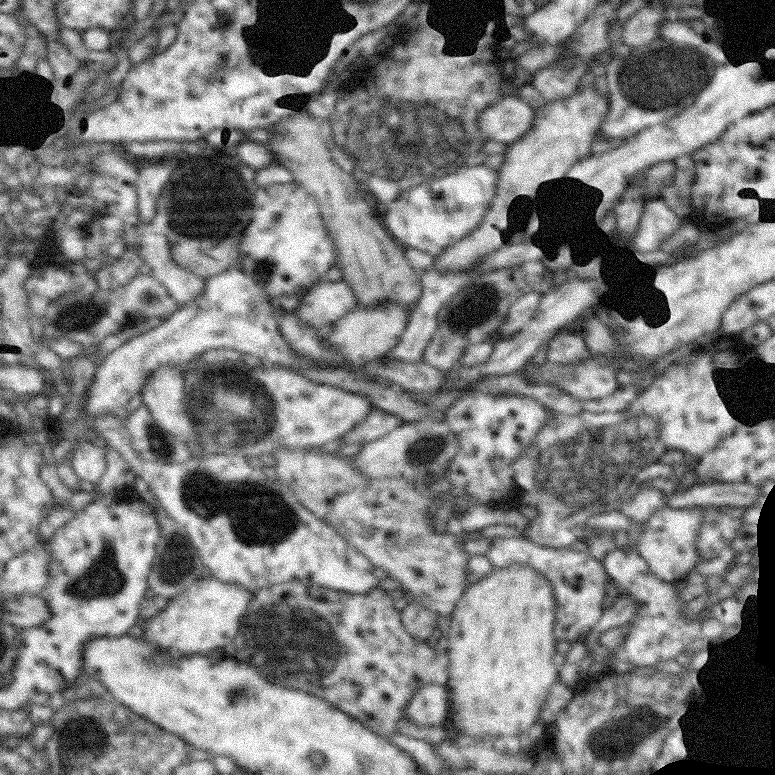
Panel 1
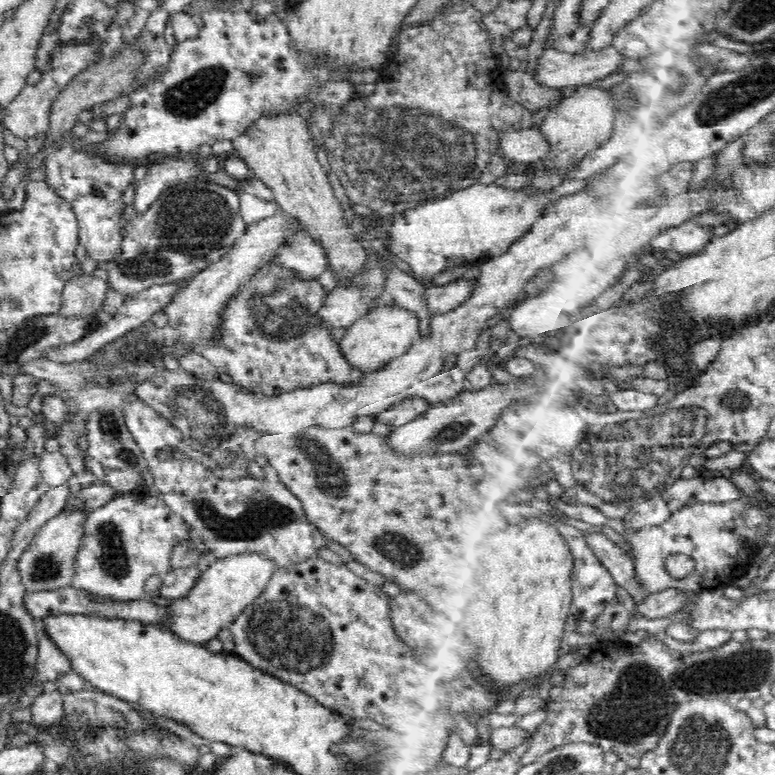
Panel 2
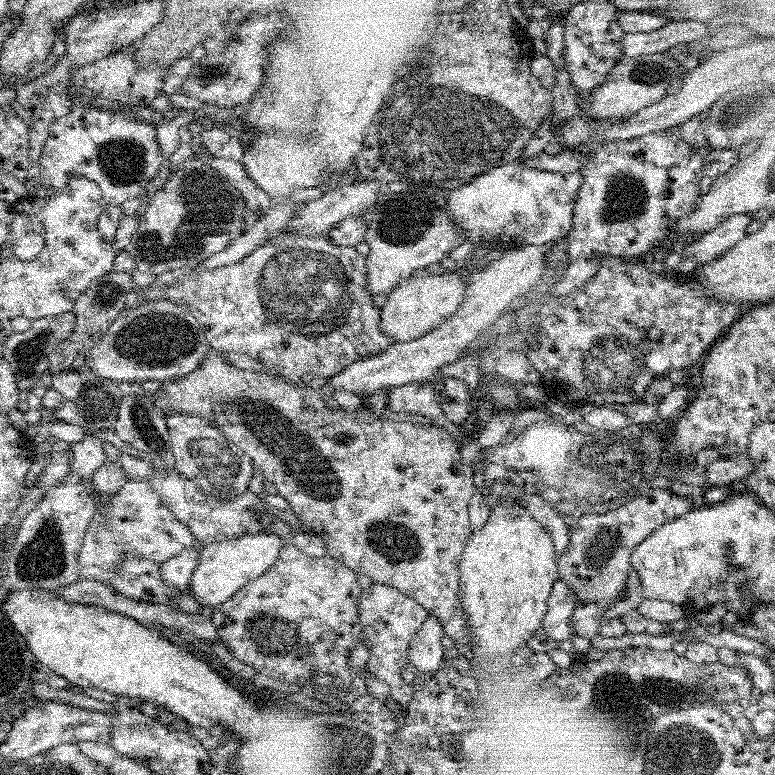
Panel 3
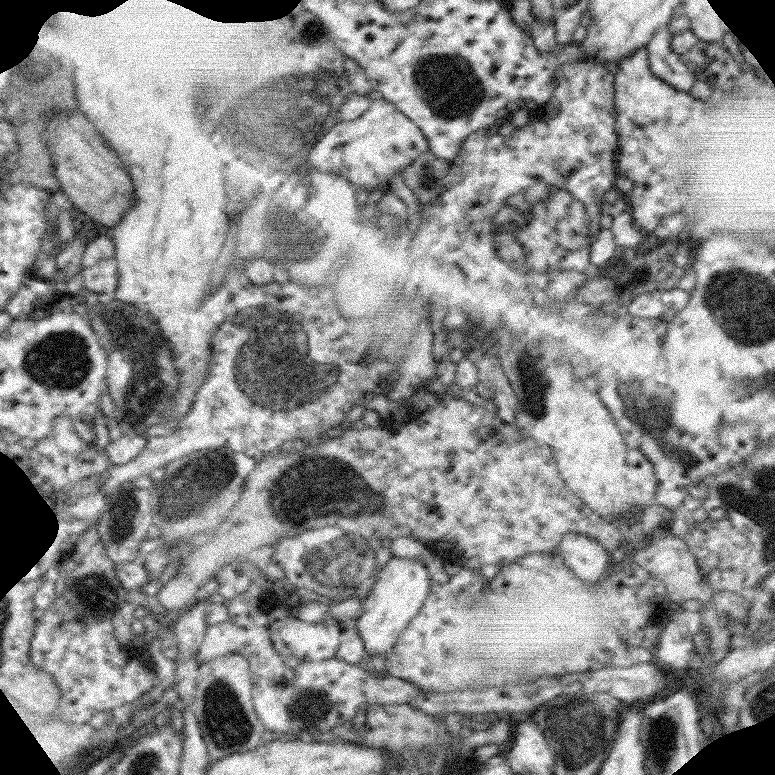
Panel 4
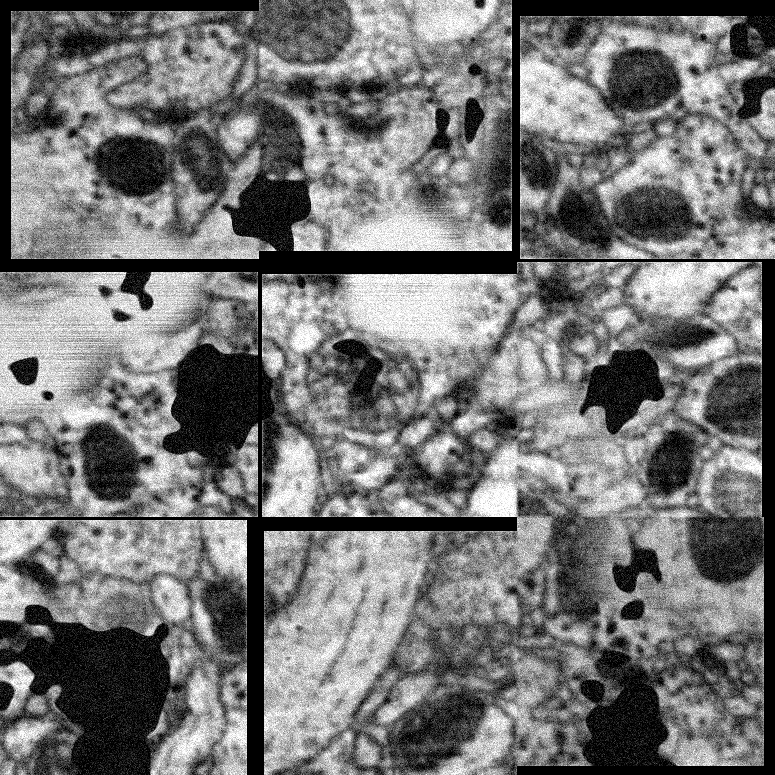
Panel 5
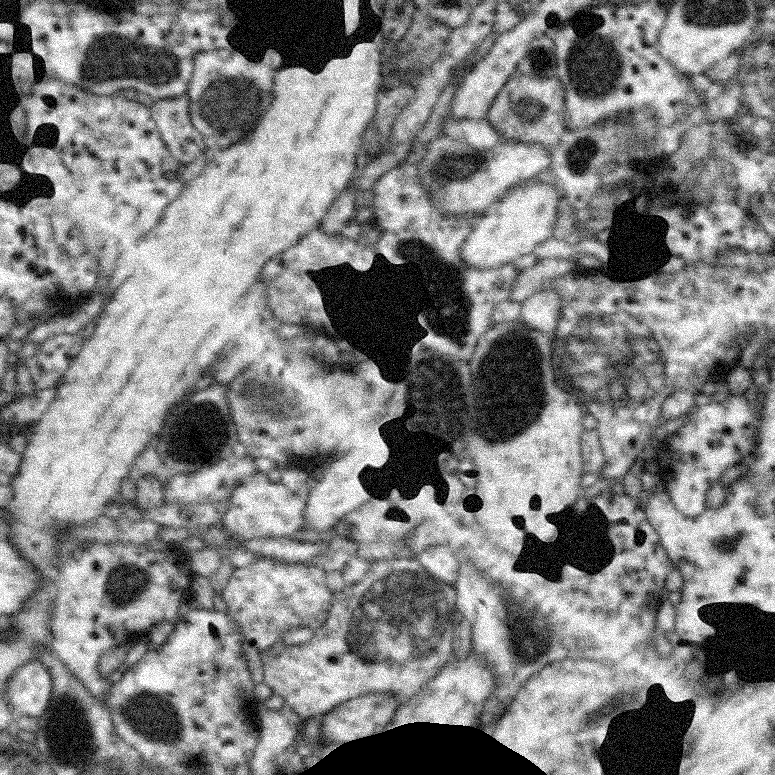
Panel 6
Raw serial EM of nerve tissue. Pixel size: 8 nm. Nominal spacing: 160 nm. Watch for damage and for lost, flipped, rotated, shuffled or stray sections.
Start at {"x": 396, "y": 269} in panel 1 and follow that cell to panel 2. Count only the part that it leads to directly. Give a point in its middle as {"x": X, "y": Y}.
{"x": 279, "y": 150}

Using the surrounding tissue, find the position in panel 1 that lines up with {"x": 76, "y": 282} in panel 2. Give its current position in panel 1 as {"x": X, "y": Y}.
{"x": 114, "y": 277}

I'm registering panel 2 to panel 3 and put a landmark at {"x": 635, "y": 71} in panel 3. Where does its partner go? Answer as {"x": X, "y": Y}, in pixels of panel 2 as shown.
{"x": 612, "y": 86}

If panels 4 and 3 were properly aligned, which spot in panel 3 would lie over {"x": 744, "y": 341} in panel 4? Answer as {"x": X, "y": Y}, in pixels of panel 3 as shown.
{"x": 719, "y": 576}

